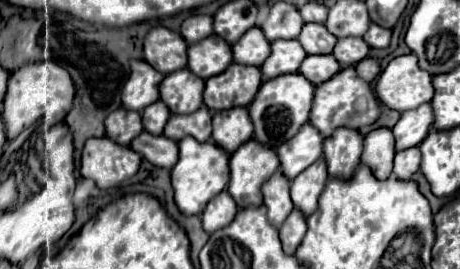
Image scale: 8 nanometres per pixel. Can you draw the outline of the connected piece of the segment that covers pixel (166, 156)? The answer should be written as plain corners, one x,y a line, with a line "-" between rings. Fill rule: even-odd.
142,131
130,147
134,151
140,151
142,157
146,157
152,165
172,169
172,163
178,159
178,143
174,139
168,139
166,135
152,135
148,131

